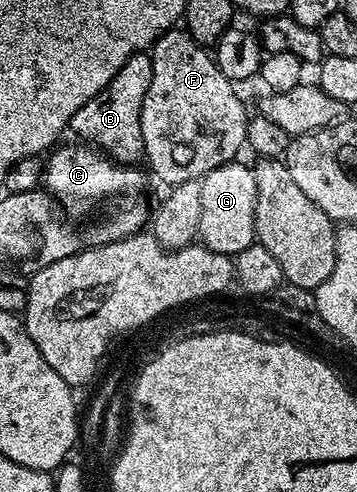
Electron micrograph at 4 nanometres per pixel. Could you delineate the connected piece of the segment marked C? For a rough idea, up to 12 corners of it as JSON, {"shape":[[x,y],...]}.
{"shape":[[87,143],[47,154],[42,185],[68,201],[143,194],[143,168]]}

